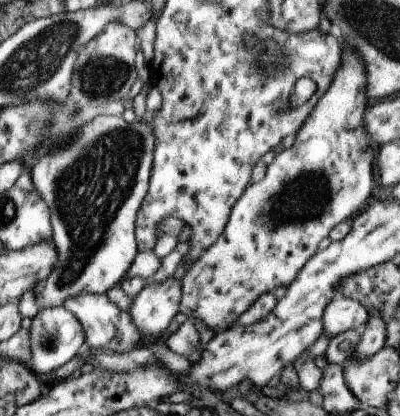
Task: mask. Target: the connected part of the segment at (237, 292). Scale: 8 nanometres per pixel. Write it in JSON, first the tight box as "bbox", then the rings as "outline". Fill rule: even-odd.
{"bbox":[180,45,374,334],"outline":[[[348,45],[343,52],[344,58],[341,58],[341,65],[338,67],[333,81],[330,83],[329,89],[322,95],[322,98],[316,103],[314,110],[310,113],[310,116],[304,121],[304,124],[300,127],[298,132],[295,132],[294,143],[290,148],[282,150],[282,152],[275,154],[272,163],[267,166],[267,171],[263,180],[258,183],[248,185],[244,194],[238,199],[238,202],[233,206],[231,210],[229,220],[226,223],[224,232],[220,235],[220,238],[207,248],[202,256],[193,262],[188,272],[181,280],[181,303],[180,310],[184,313],[188,319],[200,320],[206,324],[206,328],[209,328],[216,334],[227,331],[231,326],[236,324],[241,315],[243,315],[253,302],[257,300],[267,292],[272,292],[274,288],[278,286],[288,287],[291,282],[296,278],[296,275],[302,267],[308,262],[315,254],[320,250],[320,241],[329,236],[329,232],[334,228],[334,225],[344,221],[350,221],[355,217],[364,204],[372,200],[371,192],[372,185],[374,184],[374,178],[372,178],[372,160],[374,160],[374,150],[370,146],[370,137],[367,133],[364,113],[370,100],[367,96],[367,66],[365,62],[359,57],[359,54],[355,51],[353,46]]]}

